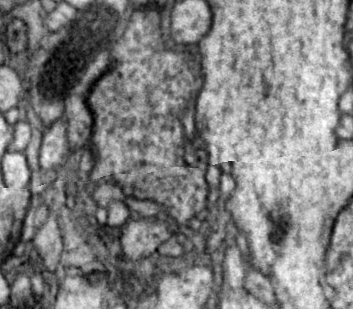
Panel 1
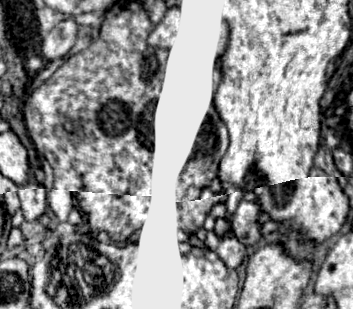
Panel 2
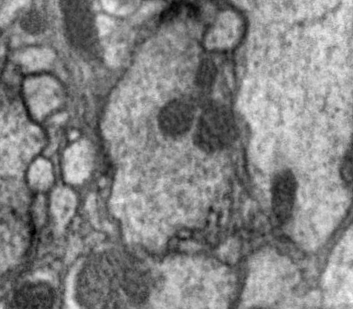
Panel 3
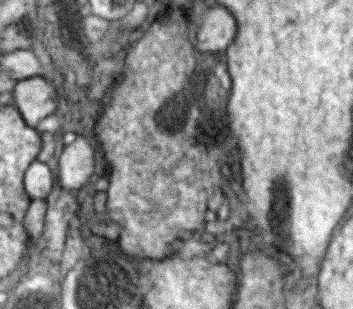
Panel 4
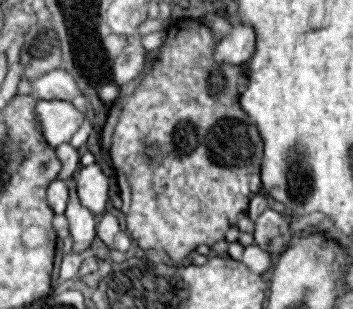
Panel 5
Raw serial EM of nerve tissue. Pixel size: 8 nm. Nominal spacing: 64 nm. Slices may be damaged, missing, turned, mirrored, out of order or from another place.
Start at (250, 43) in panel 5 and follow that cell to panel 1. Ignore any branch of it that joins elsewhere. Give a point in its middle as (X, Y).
(190, 18)

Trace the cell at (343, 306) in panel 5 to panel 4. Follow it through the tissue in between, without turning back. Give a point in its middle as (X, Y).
(301, 304)

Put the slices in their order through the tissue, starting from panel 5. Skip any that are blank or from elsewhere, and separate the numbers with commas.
5, 2, 3, 4, 1

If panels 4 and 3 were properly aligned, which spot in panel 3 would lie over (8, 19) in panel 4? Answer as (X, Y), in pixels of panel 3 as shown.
(15, 13)

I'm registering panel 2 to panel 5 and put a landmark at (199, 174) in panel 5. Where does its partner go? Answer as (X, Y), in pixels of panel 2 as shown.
(129, 157)

